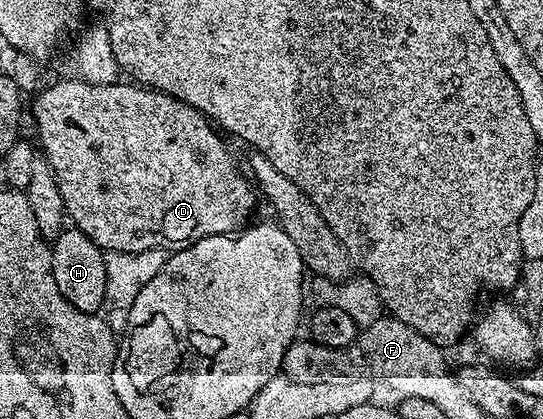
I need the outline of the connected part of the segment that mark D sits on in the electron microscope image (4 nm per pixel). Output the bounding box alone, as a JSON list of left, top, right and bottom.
[34,78,256,254]

